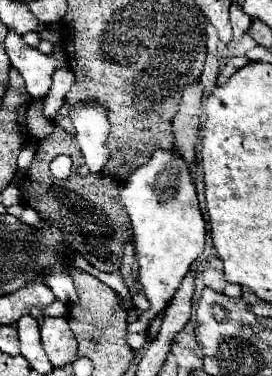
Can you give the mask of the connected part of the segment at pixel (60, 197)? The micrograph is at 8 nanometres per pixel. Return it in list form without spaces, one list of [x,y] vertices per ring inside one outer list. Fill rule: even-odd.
[[[54,127],[54,133],[48,135],[38,143],[38,151],[34,157],[32,167],[28,169],[24,181],[22,181],[22,201],[40,213],[42,219],[50,219],[62,229],[68,229],[72,233],[76,251],[84,255],[96,269],[112,273],[118,271],[122,261],[122,249],[124,243],[132,237],[132,227],[128,223],[128,213],[124,207],[120,207],[120,181],[110,179],[106,175],[86,175],[80,177],[76,169],[84,165],[82,151],[72,135],[68,135],[62,127]],[[58,155],[72,157],[72,173],[68,179],[60,181],[54,175],[50,175],[50,161]]]

